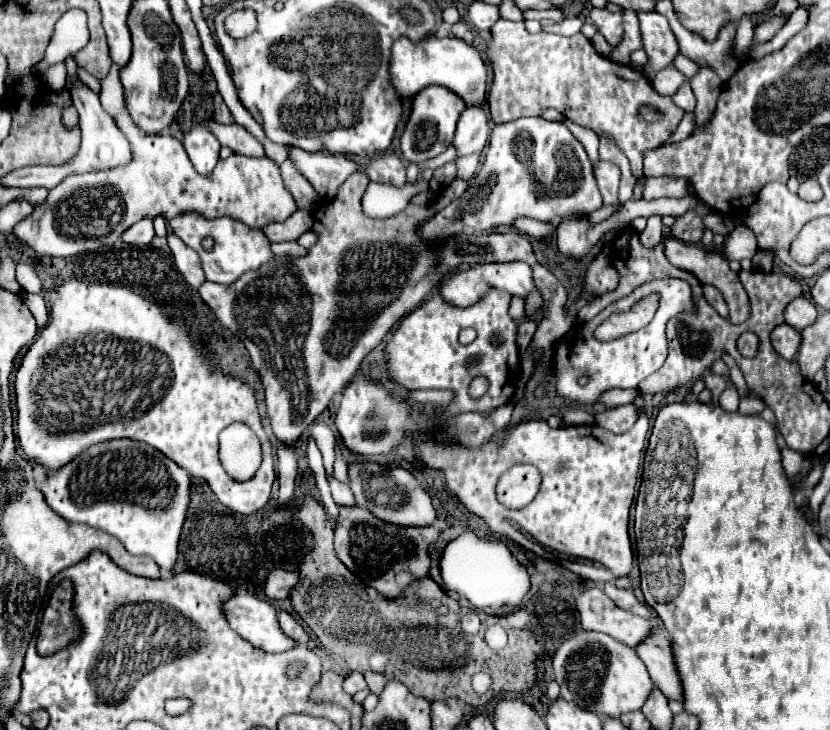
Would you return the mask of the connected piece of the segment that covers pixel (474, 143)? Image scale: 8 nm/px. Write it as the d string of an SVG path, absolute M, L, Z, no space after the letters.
M479 105L465 107L465 111L459 117L455 139L453 139L453 145L457 147L459 157L475 151L483 151L487 145L489 133L491 133L491 127L489 127L485 109Z

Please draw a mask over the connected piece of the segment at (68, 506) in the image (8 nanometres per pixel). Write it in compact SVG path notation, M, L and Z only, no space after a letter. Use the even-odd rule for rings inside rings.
M133 439L97 443L79 453L79 457L75 457L71 463L63 465L63 469L49 473L43 479L41 491L49 507L55 509L55 513L59 513L63 519L71 523L85 523L117 537L131 555L149 555L165 571L175 567L179 537L191 501L191 475L187 475L185 469L181 469L175 461L167 459L157 449Z

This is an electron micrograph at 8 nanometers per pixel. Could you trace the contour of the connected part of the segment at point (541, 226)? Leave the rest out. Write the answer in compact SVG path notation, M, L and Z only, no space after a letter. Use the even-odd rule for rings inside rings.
M517 217L513 221L515 229L521 231L521 233L527 233L535 239L545 239L547 235L551 235L555 231L555 225L553 223L539 223L535 219L529 219L529 217Z

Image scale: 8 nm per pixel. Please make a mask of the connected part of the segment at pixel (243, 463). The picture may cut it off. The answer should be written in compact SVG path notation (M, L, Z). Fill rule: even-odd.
M245 423L227 425L219 435L219 457L233 479L249 480L263 459L259 437Z

